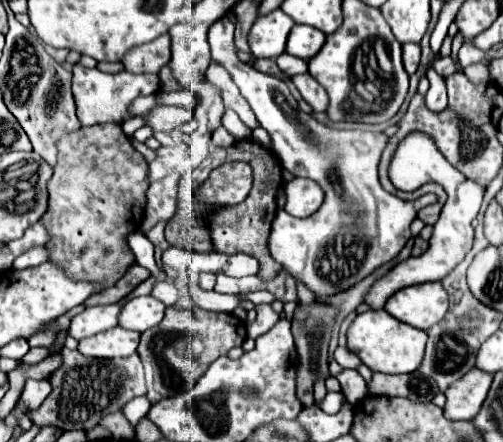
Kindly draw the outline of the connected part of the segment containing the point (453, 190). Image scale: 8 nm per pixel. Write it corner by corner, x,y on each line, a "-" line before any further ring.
412,133
412,135
408,135
400,143
400,147
398,147
398,151
396,151
396,155
394,155
394,159
390,163
390,179
392,179
392,183
398,189
406,189
408,187
408,179
410,179
410,173
412,173
412,169
410,169
410,165
412,165
412,151
426,153
426,155
418,157
418,161
422,161
424,179
440,183
444,187
448,199
446,199
446,203
442,207
440,219
434,225
434,233
430,237
428,251
424,255
420,255
420,257
408,257
406,261
402,261
396,267
392,267
384,277
374,281
374,285
370,287
370,291
364,297
364,303
370,305
370,309
382,309
386,299
390,295
394,295
396,291
400,291
402,287
410,287
410,285
418,285
418,283
426,283
426,281
440,281
444,275
448,275
464,259
464,255
470,251
472,241
474,241
474,229
472,229
470,221
480,211
486,187
476,183
474,179
468,179
464,173
454,171
454,167
446,159
438,159
438,149
434,147
432,141
418,143
418,133

